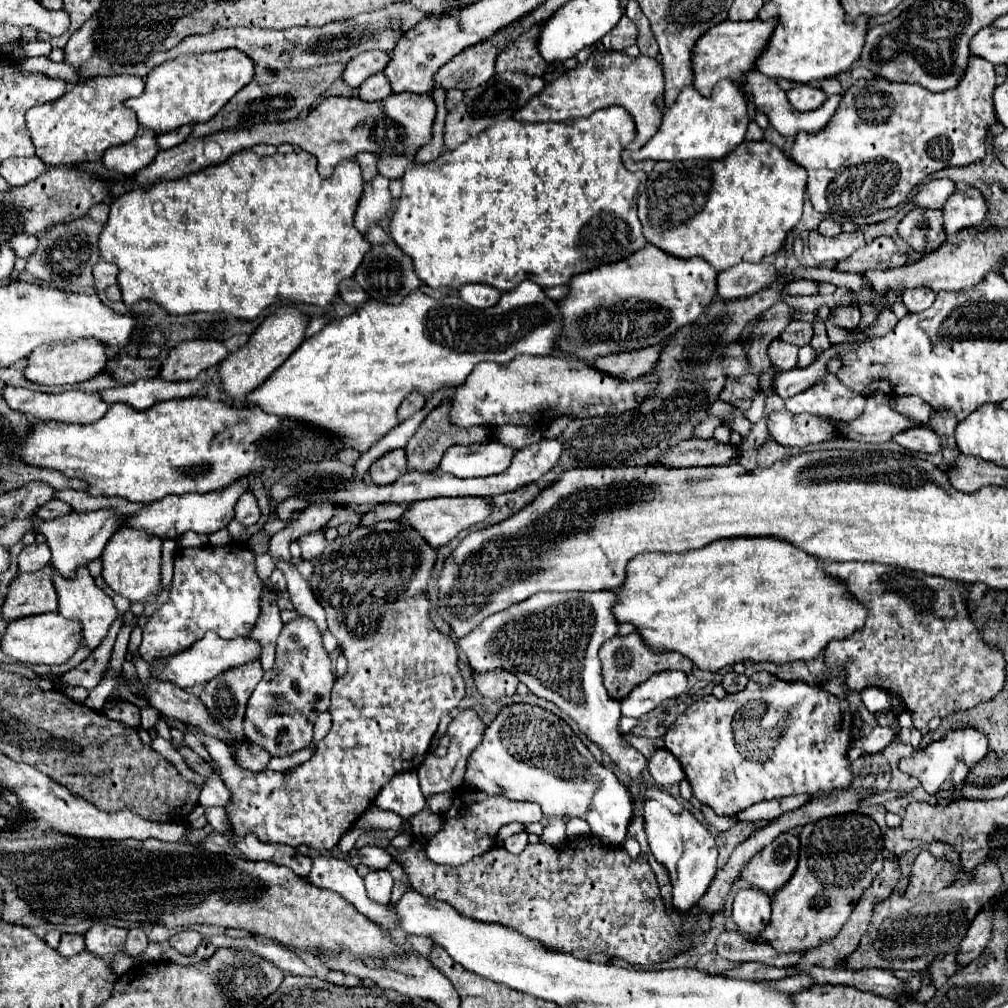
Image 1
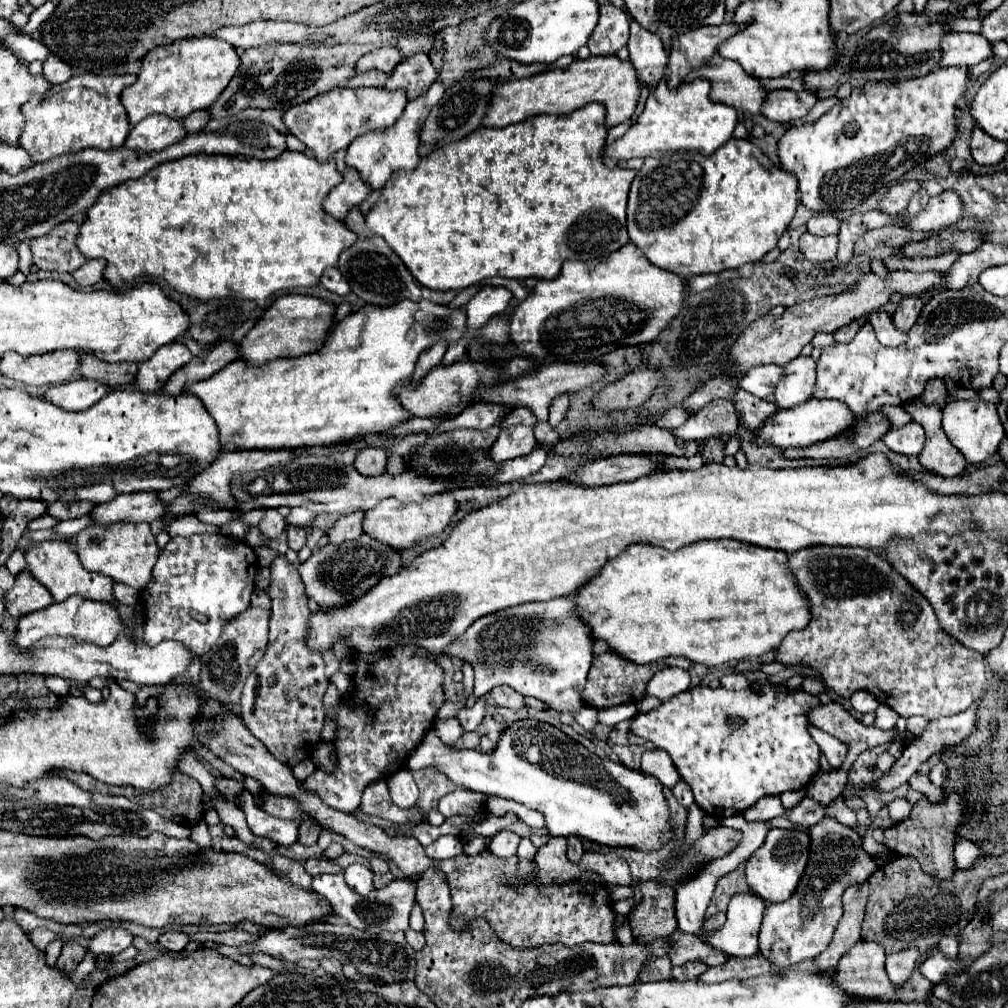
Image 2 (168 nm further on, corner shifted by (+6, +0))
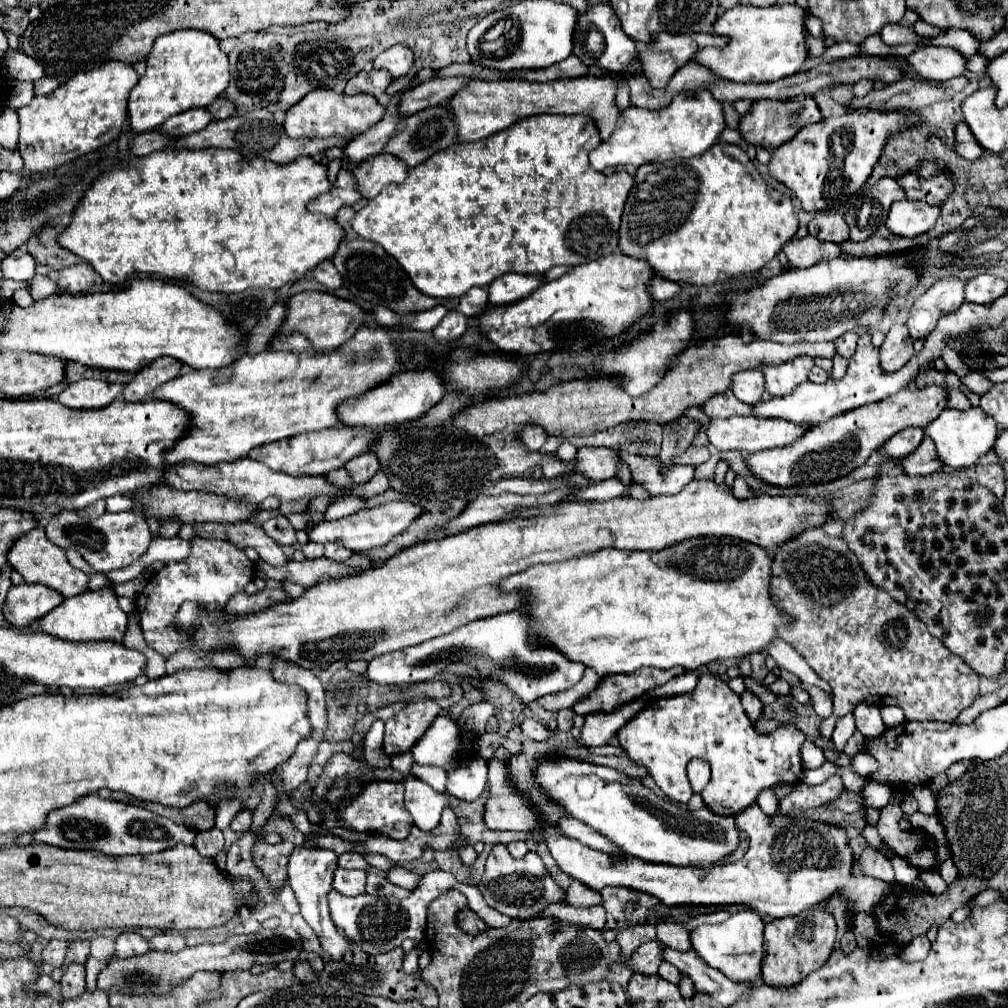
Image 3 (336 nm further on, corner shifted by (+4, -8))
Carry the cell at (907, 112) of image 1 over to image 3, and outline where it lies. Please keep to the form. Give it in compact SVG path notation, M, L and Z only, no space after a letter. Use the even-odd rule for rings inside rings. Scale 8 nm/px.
M868 110L866 114L852 112L826 118L820 124L808 124L788 144L772 150L768 172L796 194L806 212L838 206L866 184L880 158L884 140L888 140L892 132L904 130L904 126L914 126L916 122L918 118L912 114Z

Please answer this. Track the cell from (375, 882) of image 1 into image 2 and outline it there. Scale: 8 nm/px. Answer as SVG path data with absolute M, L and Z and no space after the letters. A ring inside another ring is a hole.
M352 864L344 870L346 876L346 884L350 884L350 888L354 892L358 892L360 896L368 896L374 890L374 874L370 872L370 868L362 866L362 864Z

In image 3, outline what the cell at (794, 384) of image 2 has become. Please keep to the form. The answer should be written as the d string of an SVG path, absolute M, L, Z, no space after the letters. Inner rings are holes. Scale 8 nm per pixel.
M796 356L790 362L782 362L776 366L764 366L764 388L772 396L784 396L784 392L792 392L796 384L808 380L808 372L814 366L814 360L810 356Z

